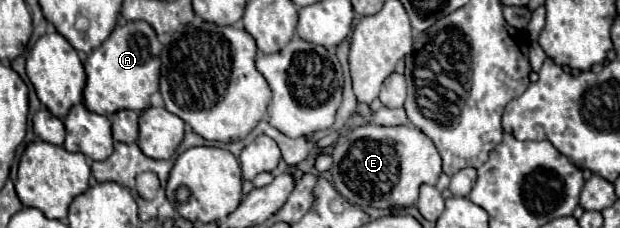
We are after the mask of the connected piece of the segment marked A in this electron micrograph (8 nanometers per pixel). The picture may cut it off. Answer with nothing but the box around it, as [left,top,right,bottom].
[85,21,161,115]

